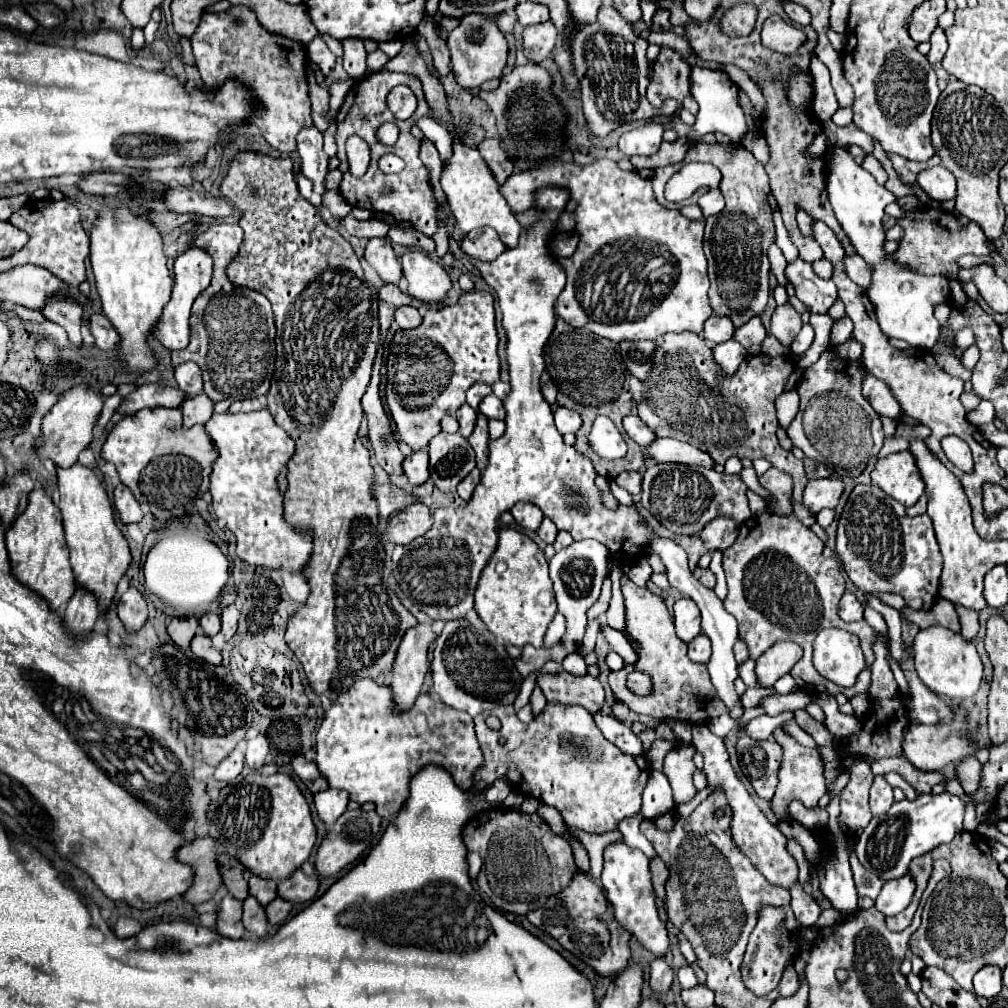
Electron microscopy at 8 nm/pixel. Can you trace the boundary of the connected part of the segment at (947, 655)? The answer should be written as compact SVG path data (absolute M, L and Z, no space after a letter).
M929 626L925 630L919 630L913 640L913 658L919 678L925 680L933 692L949 696L951 700L963 700L977 694L983 676L983 664L975 650L975 644L965 640L961 634L943 626Z

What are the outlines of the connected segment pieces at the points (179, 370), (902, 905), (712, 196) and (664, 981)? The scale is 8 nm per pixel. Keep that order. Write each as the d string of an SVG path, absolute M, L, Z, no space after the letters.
M185 362L175 368L177 384L183 392L197 396L203 392L203 380L201 380L201 368L195 362Z
M905 874L903 878L897 878L897 880L885 882L881 894L875 900L875 908L879 912L883 912L885 916L895 916L901 910L905 910L907 904L911 904L913 892L915 892L915 882L909 874Z
M718 188L710 189L702 195L698 201L698 205L702 209L705 218L718 214L725 206L724 198Z
M655 958L651 962L651 988L655 992L667 992L673 984L673 970L671 966L665 962L665 958Z

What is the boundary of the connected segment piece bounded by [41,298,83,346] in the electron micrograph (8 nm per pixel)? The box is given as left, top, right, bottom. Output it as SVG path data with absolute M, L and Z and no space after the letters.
M51 298L47 306L41 310L47 320L63 326L69 334L69 340L75 346L81 346L81 322L83 322L83 308L67 298Z

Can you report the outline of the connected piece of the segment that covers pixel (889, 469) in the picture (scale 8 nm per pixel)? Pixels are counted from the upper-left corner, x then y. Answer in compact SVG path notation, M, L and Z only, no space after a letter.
M909 450L877 460L871 480L903 506L913 506L925 492L923 478L919 478L919 468L915 466L915 458L909 454Z

